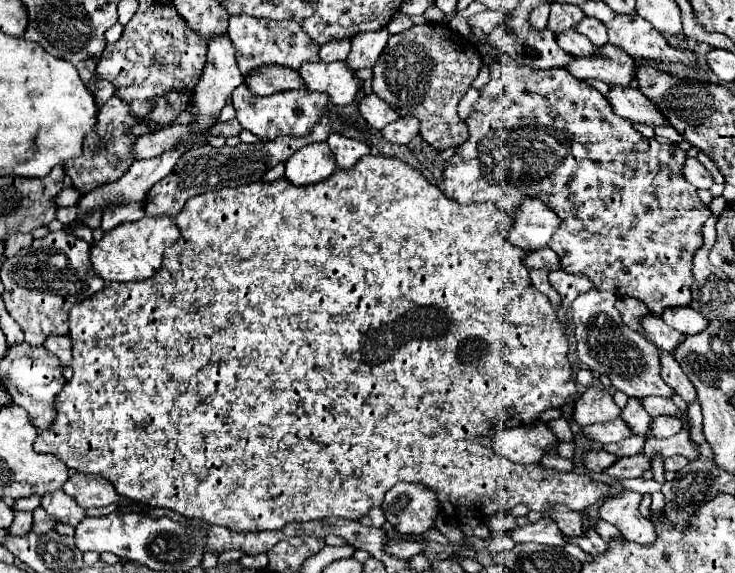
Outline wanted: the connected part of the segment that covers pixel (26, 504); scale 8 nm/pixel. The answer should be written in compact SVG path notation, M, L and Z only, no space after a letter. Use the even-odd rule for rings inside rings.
M31 495L31 497L19 497L13 503L13 511L33 511L39 507L39 497Z

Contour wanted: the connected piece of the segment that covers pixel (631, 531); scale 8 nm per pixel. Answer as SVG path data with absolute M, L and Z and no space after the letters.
M623 491L615 497L609 497L601 505L599 515L601 519L613 523L627 541L633 541L639 545L651 545L657 539L657 531L655 531L655 525L639 513L637 509L639 501L641 501L639 493Z

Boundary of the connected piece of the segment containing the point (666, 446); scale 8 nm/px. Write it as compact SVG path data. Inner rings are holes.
M681 429L677 435L667 437L667 439L655 439L655 437L647 437L643 455L653 459L655 453L661 453L663 457L671 457L671 455L683 455L689 461L699 459L699 445L691 439L689 429Z

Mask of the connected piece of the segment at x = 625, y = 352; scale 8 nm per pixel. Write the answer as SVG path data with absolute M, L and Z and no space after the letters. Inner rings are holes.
M591 289L579 295L573 301L573 323L577 325L577 355L579 359L595 373L607 375L617 391L623 391L629 397L647 397L647 395L661 395L673 397L669 385L661 381L659 369L659 349L647 341L641 333L629 329L621 321L621 313L615 309L617 295Z

